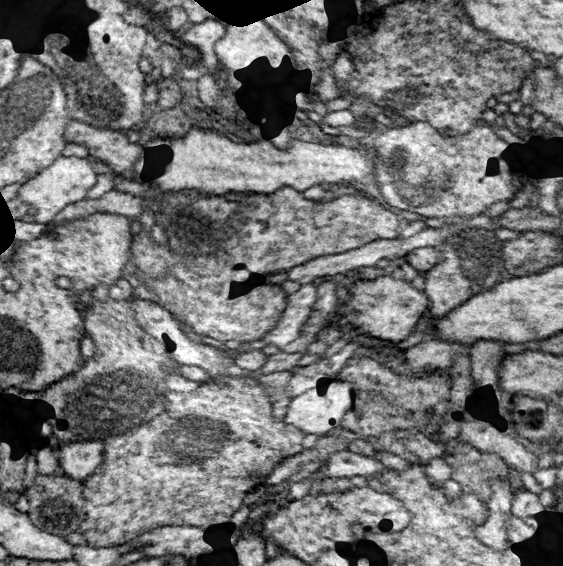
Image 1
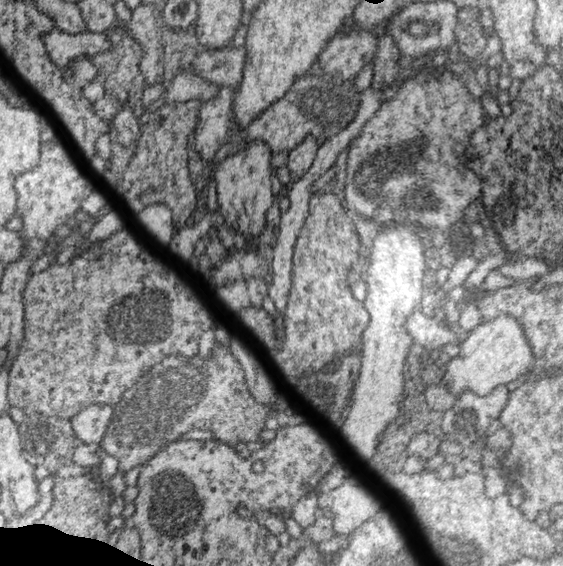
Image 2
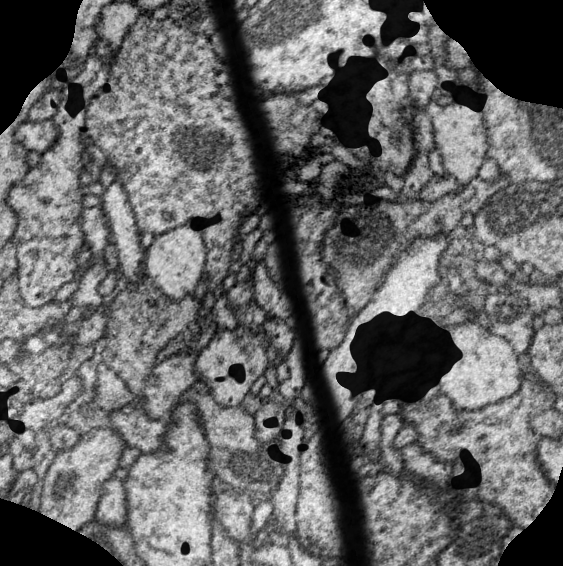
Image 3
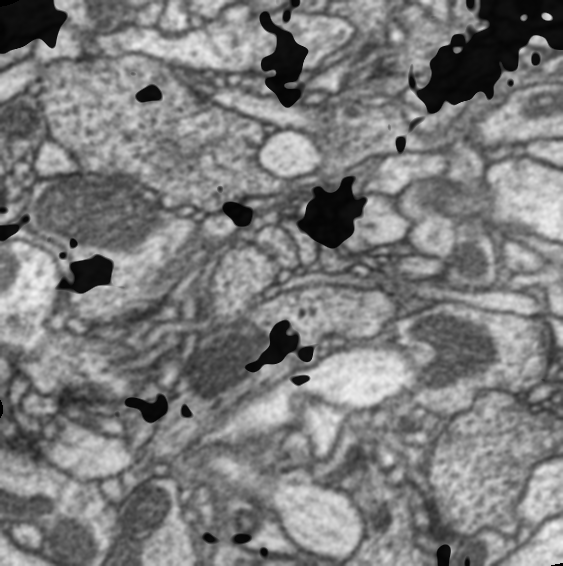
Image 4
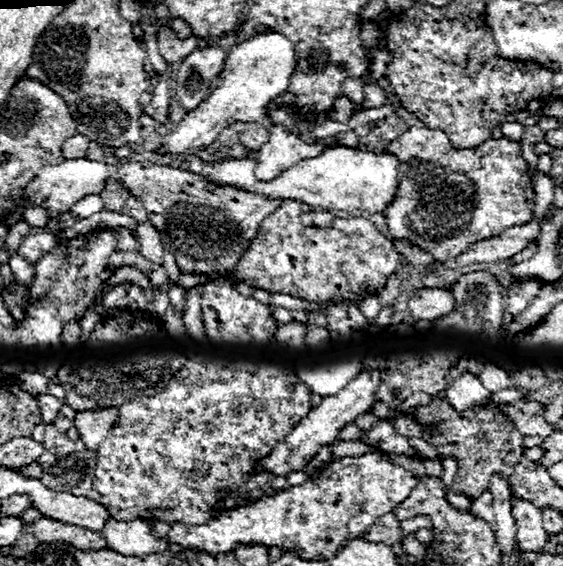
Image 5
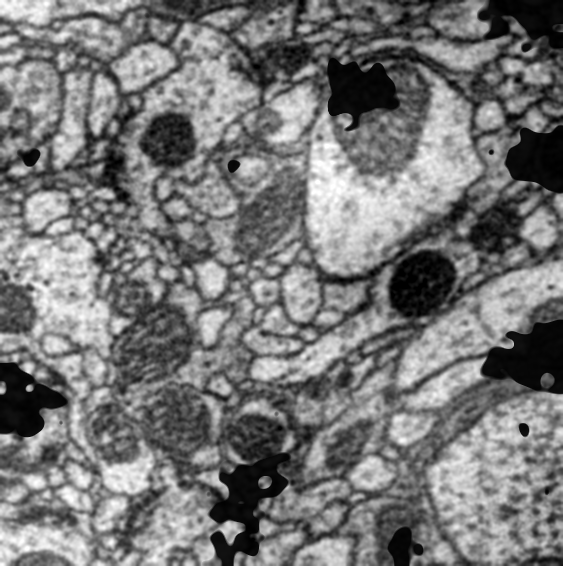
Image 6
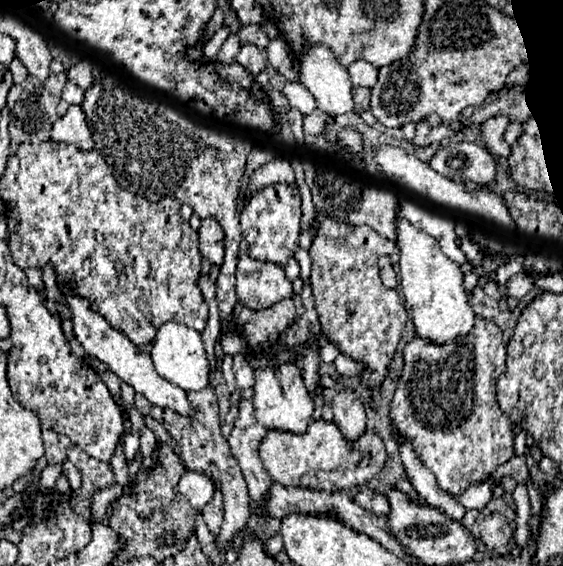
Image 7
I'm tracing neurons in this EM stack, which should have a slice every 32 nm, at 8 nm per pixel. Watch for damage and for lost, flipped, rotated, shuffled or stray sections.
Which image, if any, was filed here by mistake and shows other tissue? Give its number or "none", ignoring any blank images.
6

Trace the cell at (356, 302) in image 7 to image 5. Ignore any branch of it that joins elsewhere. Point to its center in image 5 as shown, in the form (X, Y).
(287, 257)

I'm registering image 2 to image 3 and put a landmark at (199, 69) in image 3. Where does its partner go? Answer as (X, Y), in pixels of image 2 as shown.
(84, 387)

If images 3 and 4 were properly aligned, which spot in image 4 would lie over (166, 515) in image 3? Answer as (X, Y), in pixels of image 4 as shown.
(542, 200)

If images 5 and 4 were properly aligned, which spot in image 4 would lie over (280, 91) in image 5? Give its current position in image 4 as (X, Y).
(338, 494)

